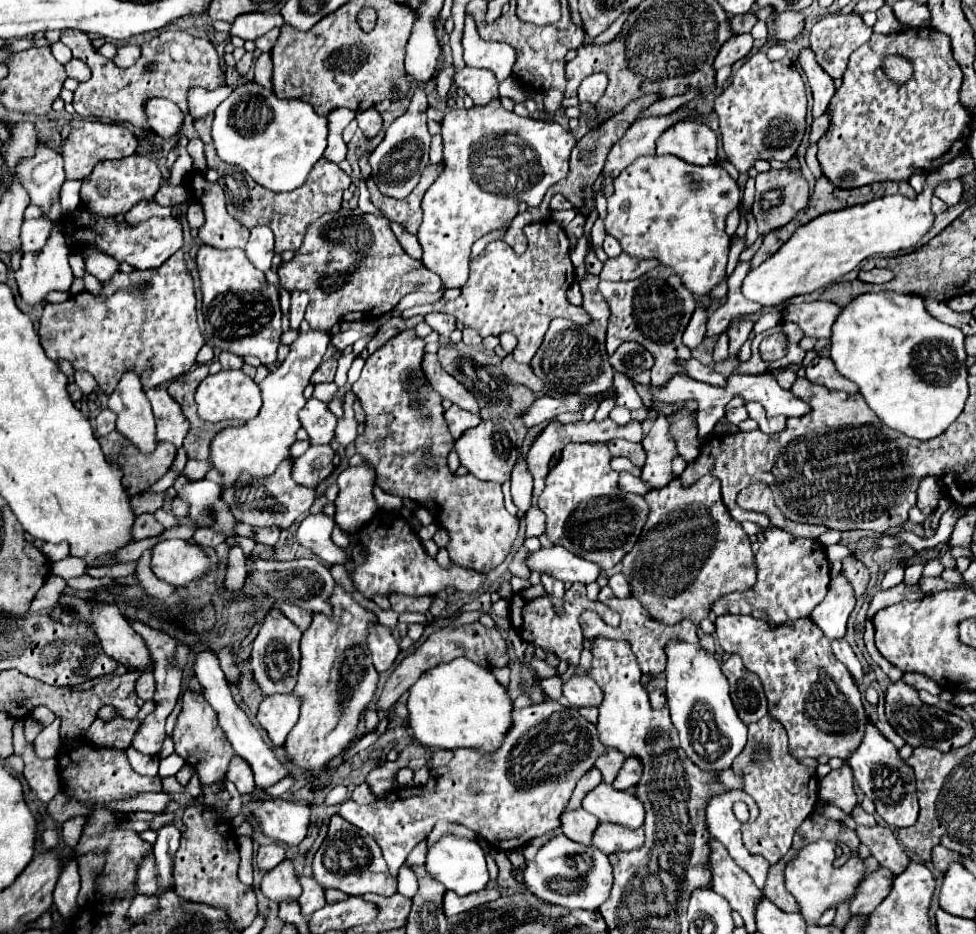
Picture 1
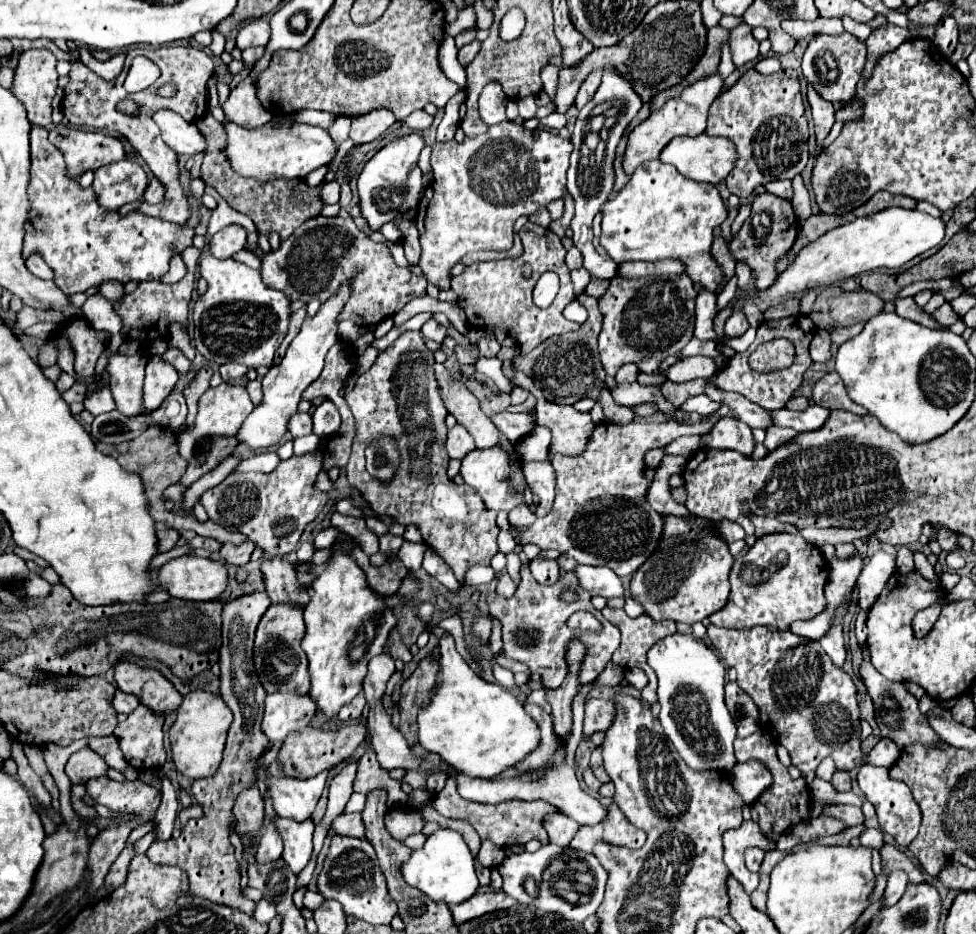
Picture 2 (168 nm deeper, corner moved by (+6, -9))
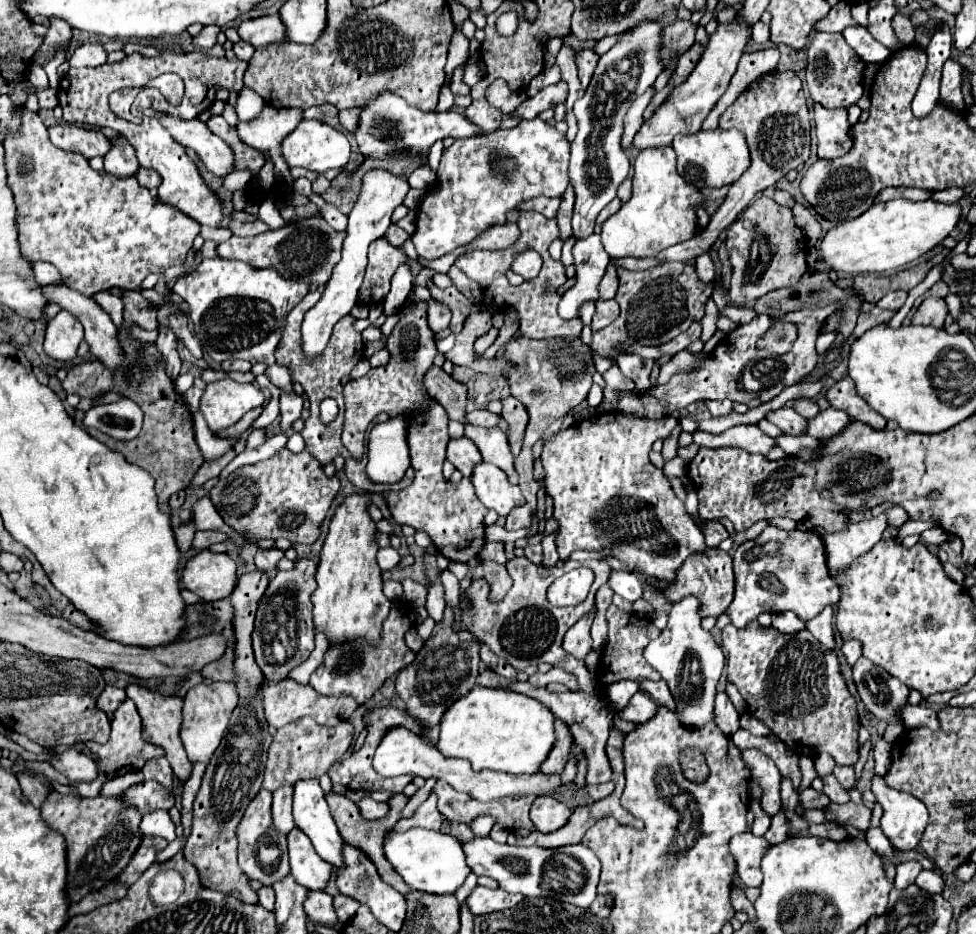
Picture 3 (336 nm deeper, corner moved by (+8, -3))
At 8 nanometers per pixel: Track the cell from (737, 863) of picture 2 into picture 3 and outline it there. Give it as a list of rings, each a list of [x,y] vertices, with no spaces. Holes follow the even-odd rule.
[[[740,833],[730,839],[730,853],[738,865],[738,877],[744,887],[760,887],[762,871],[760,859],[768,853],[770,843],[766,837],[758,837],[754,833]]]

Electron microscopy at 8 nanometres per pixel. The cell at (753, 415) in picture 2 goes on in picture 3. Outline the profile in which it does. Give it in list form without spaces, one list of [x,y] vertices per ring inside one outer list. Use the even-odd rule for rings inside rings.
[[[780,407],[780,409],[768,411],[766,419],[790,435],[798,435],[806,431],[806,419],[800,417],[792,407]]]

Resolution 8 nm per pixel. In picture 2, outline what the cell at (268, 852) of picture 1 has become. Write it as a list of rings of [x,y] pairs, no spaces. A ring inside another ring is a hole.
[[[274,821],[266,827],[262,839],[258,841],[258,861],[266,863],[266,861],[276,861],[282,855],[282,839],[280,839],[280,831],[276,831]]]

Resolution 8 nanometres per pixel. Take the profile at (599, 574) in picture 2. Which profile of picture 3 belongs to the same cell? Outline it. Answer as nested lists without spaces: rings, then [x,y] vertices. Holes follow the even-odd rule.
[[[612,569],[610,577],[608,577],[608,587],[616,595],[620,595],[620,597],[624,597],[628,601],[636,601],[636,599],[642,597],[642,585],[636,579],[636,575],[630,573],[630,571],[616,571],[616,569]]]

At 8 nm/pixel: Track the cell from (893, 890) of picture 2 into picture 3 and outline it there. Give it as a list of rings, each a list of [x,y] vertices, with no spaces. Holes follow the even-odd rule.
[[[906,861],[896,867],[896,889],[906,889],[914,883],[916,875],[920,873],[922,865],[918,861]]]

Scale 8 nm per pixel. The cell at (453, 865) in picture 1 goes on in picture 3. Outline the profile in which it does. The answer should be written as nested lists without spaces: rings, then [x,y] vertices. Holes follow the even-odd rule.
[[[410,829],[406,833],[392,831],[384,839],[384,853],[386,859],[392,863],[392,867],[398,871],[398,875],[412,889],[418,891],[426,891],[434,895],[456,893],[456,889],[462,887],[464,879],[470,875],[462,841],[442,831],[430,831],[430,829]]]

